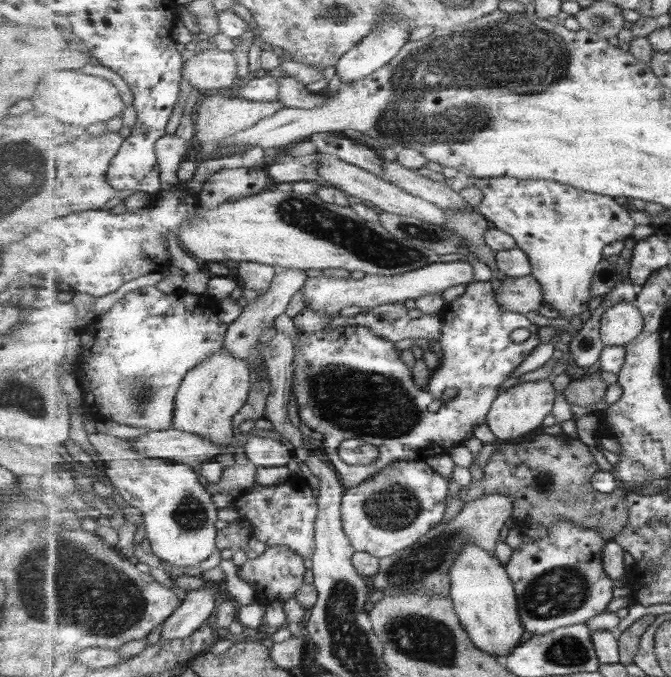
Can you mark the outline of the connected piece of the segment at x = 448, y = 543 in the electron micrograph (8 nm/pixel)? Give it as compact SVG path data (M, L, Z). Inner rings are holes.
M486 494L464 503L462 509L449 521L434 526L413 546L381 560L382 568L374 578L374 588L387 596L398 594L440 594L451 596L450 569L462 548L474 542L487 552L495 554L496 540L504 536L505 519L513 518L514 504L509 496Z

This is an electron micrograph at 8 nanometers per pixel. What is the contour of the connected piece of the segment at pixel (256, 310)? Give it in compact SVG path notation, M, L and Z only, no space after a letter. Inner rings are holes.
M278 268L271 288L267 290L267 294L265 294L263 298L259 298L259 300L249 302L248 305L244 307L244 312L239 320L233 322L233 324L228 327L224 348L227 349L233 357L239 357L239 359L248 361L249 357L251 357L251 353L255 351L255 347L257 347L257 343L259 343L259 338L263 335L263 331L267 331L269 327L273 327L275 319L287 312L289 302L293 300L293 296L295 296L297 292L303 290L307 280L305 270L301 270L300 268Z

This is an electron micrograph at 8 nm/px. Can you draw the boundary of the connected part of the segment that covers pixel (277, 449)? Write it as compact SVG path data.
M250 435L244 445L246 458L257 466L276 467L287 466L294 459L293 450L289 450L283 442L271 438L259 438Z

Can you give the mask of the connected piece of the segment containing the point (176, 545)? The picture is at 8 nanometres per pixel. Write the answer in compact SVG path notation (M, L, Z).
M91 434L91 444L96 448L98 459L105 464L105 474L112 481L113 486L127 503L143 511L143 524L150 548L160 561L173 566L174 574L179 573L183 568L199 567L205 562L215 550L217 550L217 506L213 504L211 496L213 493L208 487L203 486L199 480L199 474L193 470L193 466L163 460L158 457L145 456L134 448L134 441L131 439L115 438L109 434Z

